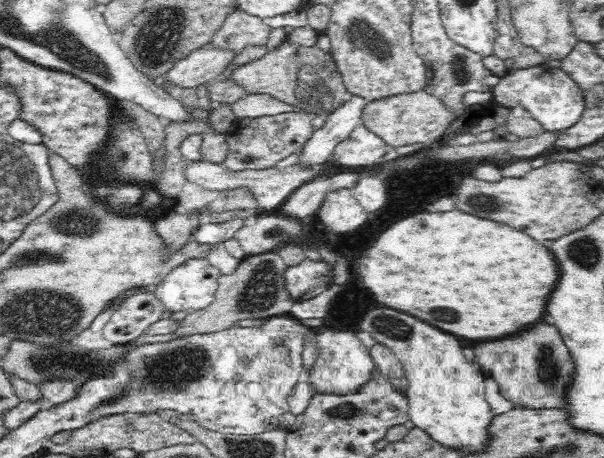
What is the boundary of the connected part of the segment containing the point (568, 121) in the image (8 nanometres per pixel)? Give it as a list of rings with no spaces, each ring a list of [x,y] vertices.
[[[544,65],[508,71],[491,89],[492,95],[503,107],[521,105],[531,113],[546,131],[559,131],[575,125],[586,109],[585,95],[570,75],[562,69],[543,69]]]

